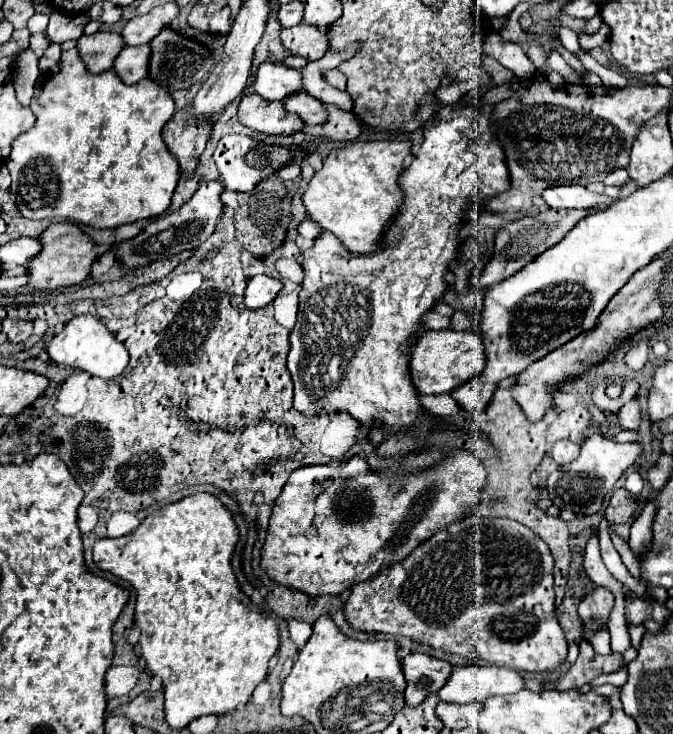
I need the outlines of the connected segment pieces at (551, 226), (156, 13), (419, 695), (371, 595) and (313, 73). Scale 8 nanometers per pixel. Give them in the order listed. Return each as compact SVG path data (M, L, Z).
M587 208L587 210L547 210L547 212L539 212L535 216L521 216L515 218L507 224L503 224L497 234L495 234L495 246L493 246L493 256L487 262L487 266L481 272L475 272L471 276L471 286L473 288L487 288L493 286L509 276L513 276L515 272L519 272L521 268L525 268L529 262L533 262L539 254L543 254L545 250L549 250L551 246L555 246L557 242L561 242L565 238L565 234L569 230L575 228L575 224L579 220L583 220L589 214L595 214L597 210Z
M169 2L169 4L153 8L145 16L135 16L133 20L129 20L125 24L125 28L121 32L125 46L147 44L151 38L155 38L161 32L163 26L171 24L171 20L177 16L177 12L179 12L179 6Z
M413 652L401 658L407 690L405 704L419 706L429 694L437 694L451 674L451 664L421 652Z
M465 516L433 534L405 560L383 568L377 578L357 584L345 600L343 614L353 630L407 636L435 650L517 672L547 674L567 660L569 644L555 616L553 556L535 532L507 518Z
M329 52L321 60L309 60L307 66L301 68L305 92L325 104L335 104L337 108L351 110L351 96L347 92L339 92L325 80L325 72L337 68L337 64L349 56L351 52Z

